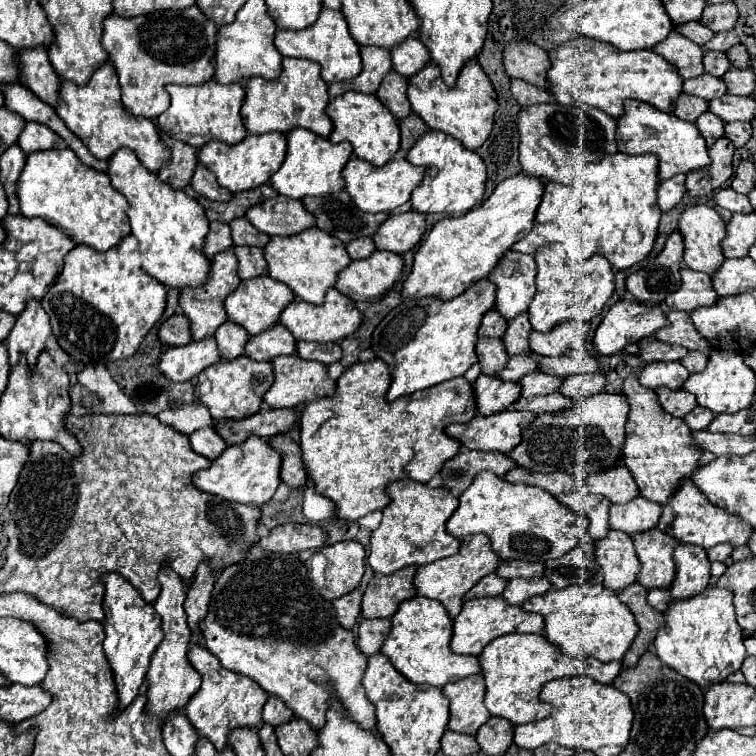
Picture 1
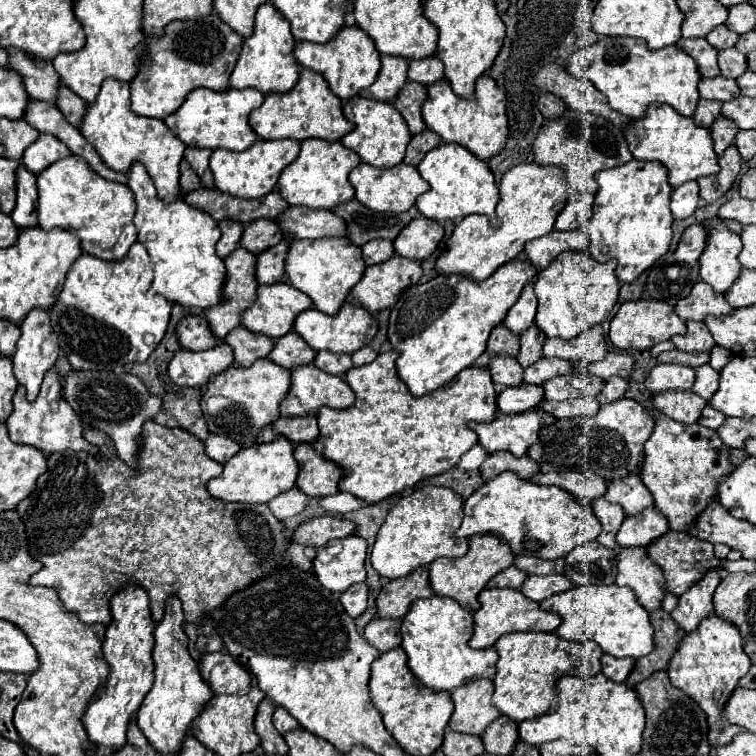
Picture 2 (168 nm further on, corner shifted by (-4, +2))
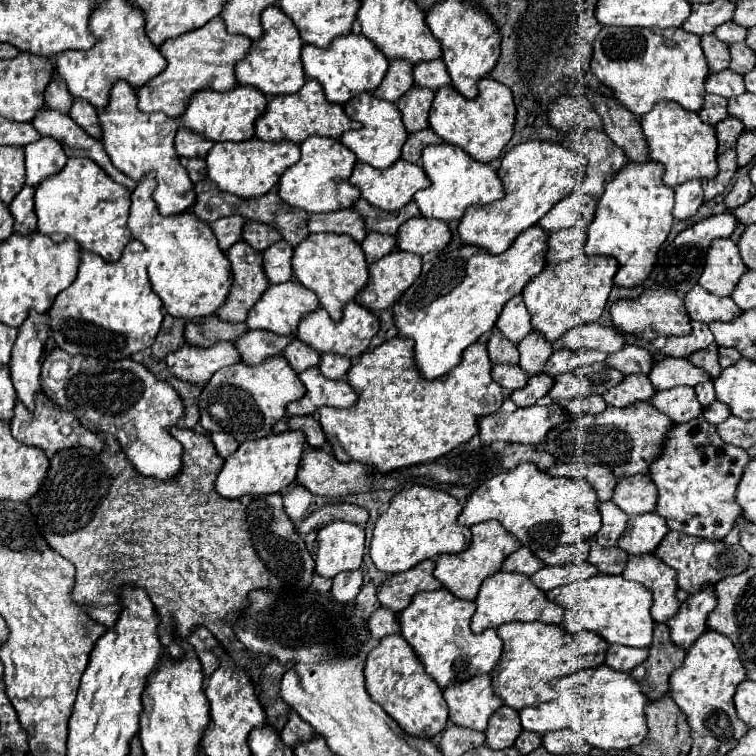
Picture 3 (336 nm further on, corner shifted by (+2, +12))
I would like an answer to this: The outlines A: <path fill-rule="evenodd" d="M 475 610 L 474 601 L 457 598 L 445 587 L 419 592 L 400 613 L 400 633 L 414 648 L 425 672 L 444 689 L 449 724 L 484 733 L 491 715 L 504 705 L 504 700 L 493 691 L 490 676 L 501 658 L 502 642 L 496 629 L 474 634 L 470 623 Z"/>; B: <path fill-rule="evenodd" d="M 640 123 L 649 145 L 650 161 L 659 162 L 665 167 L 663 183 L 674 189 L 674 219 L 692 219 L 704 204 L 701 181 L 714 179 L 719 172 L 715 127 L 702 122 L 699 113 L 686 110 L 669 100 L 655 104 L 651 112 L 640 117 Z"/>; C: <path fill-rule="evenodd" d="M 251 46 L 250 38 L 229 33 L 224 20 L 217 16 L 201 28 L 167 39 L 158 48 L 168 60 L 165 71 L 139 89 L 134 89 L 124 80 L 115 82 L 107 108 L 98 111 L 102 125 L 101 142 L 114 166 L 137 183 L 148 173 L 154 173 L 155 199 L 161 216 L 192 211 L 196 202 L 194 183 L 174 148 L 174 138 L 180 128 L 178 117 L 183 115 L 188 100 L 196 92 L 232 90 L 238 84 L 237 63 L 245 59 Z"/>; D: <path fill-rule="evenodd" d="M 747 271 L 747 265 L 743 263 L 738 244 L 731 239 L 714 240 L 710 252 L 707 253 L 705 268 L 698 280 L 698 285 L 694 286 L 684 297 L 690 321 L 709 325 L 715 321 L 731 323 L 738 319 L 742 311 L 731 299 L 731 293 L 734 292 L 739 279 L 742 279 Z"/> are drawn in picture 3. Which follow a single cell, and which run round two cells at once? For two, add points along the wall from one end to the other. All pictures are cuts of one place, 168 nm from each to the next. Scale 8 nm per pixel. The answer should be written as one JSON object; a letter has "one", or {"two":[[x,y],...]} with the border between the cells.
{"A":{"two":[[489,673],[475,675],[464,682],[451,684],[444,689]]},"B":{"two":[[700,181],[698,179],[690,179],[673,188]]},"C":{"two":[[136,89],[137,104],[142,111],[161,112],[177,119]]},"D":{"two":[[697,285],[712,294],[730,297]]}}

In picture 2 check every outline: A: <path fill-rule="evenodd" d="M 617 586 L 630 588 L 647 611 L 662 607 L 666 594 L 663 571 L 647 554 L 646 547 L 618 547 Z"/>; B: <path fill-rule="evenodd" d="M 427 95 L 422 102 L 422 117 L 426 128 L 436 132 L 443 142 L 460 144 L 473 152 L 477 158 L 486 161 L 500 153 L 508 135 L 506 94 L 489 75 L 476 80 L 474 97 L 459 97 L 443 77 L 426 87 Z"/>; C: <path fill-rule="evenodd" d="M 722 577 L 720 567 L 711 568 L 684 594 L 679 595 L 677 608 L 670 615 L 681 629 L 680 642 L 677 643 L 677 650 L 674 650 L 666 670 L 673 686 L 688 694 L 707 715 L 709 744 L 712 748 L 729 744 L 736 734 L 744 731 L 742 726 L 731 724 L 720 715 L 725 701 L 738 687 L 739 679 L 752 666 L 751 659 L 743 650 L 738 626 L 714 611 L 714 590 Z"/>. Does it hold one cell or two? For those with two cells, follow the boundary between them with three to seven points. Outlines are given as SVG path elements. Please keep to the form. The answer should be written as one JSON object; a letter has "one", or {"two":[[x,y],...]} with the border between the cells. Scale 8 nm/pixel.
{"A":"one","B":"one","C":{"two":[[713,612],[707,614],[692,630],[681,632]]}}

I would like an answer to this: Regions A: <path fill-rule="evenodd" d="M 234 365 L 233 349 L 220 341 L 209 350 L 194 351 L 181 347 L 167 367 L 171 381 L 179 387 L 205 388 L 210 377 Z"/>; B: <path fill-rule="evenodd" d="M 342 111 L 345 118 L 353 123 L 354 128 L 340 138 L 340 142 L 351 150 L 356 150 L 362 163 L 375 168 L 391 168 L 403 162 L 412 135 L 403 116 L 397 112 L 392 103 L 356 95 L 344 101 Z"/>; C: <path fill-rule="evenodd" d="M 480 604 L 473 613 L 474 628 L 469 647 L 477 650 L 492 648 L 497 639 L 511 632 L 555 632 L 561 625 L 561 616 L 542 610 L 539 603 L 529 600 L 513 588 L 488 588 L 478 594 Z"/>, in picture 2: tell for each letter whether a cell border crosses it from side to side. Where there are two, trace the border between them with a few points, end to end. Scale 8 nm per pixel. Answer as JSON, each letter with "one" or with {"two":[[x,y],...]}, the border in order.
{"A":"one","B":"one","C":"one"}

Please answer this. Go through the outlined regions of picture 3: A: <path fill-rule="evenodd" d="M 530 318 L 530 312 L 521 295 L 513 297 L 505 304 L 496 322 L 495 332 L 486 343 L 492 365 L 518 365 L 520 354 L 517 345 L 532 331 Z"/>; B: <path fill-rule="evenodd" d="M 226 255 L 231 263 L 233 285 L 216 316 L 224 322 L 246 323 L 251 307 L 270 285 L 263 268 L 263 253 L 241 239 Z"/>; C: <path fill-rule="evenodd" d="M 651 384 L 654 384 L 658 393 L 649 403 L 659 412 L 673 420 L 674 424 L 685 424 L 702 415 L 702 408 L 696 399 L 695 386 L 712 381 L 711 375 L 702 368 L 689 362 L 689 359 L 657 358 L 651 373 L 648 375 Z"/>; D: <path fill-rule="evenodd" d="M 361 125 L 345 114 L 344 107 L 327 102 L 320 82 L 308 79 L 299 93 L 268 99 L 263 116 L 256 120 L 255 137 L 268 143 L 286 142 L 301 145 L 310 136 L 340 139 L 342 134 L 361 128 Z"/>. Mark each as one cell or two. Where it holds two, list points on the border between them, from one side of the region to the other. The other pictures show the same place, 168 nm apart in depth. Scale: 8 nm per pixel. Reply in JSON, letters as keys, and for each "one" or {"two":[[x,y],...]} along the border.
{"A":{"two":[[496,329],[506,337],[516,345]]},"B":"one","C":{"two":[[693,387],[680,384],[658,390]]},"D":"one"}

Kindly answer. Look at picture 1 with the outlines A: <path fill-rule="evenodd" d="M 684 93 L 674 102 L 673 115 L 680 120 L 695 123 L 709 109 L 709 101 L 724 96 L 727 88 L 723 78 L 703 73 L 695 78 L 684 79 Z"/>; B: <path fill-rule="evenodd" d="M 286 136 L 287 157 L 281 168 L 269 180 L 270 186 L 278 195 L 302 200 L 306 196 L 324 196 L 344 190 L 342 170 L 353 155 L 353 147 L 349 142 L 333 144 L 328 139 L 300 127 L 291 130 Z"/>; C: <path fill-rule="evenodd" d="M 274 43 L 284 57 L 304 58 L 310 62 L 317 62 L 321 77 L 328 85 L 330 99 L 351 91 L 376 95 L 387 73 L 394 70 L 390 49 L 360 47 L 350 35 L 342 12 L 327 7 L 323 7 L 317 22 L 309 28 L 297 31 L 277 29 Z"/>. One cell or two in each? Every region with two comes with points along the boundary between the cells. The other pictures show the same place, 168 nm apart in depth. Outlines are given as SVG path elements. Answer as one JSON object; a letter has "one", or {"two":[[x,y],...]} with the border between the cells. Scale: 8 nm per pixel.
{"A":{"two":[[684,93],[702,97],[708,102]]},"B":"one","C":{"two":[[360,47],[359,53],[362,63],[360,73],[352,79],[334,81],[327,84]]}}

